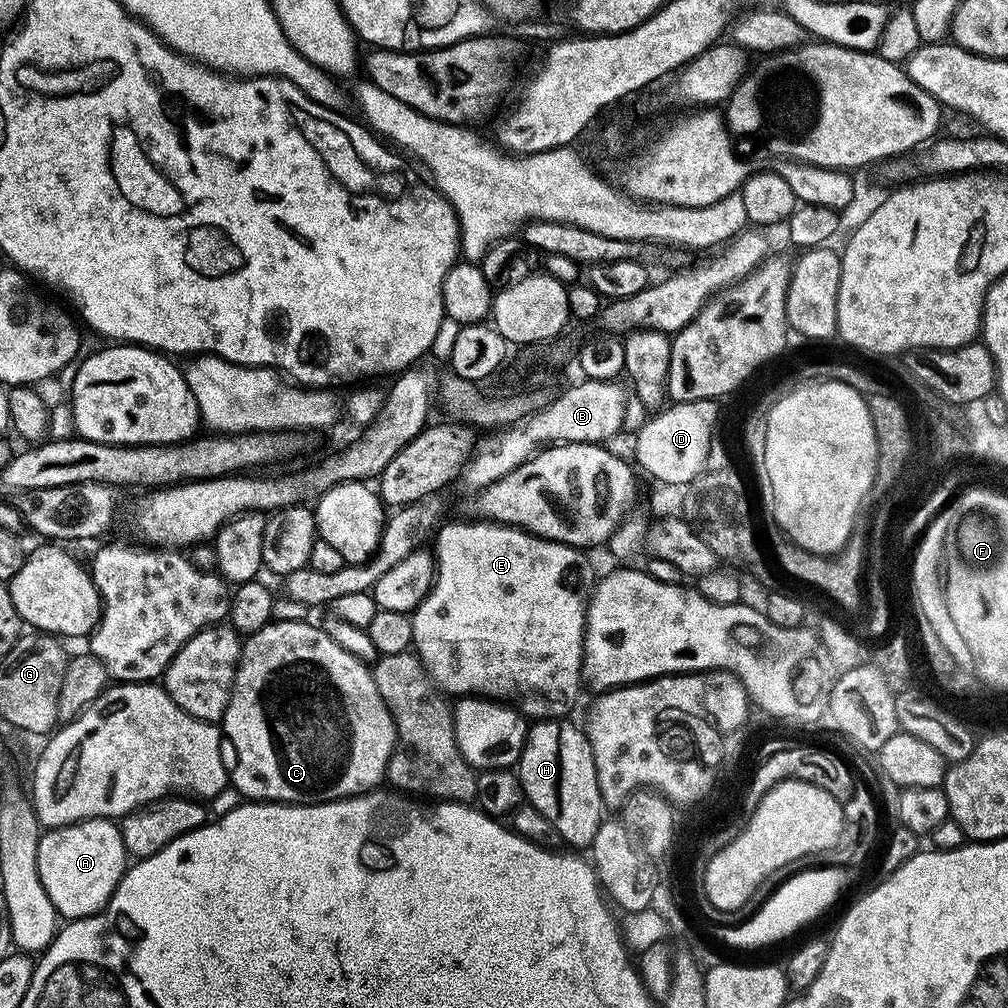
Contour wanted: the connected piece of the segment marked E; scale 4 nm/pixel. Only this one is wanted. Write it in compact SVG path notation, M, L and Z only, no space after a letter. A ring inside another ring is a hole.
M479 518L468 520L460 520L457 524L446 526L444 524L435 533L435 580L428 596L411 613L413 624L411 647L437 687L453 697L487 696L493 700L502 700L519 708L525 717L536 720L567 717L568 711L575 706L576 699L580 696L580 684L582 685L584 674L584 629L588 622L588 601L592 589L598 583L598 572L592 569L592 564L588 561L589 553L562 542L543 540L533 532L523 532L520 528L512 528L508 524L498 524Z

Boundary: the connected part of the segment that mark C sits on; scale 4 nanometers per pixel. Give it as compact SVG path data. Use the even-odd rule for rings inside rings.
M275 621L268 623L264 628L256 633L249 635L243 641L240 650L240 664L236 668L236 683L232 686L232 697L228 699L228 708L224 712L222 721L222 732L232 743L232 748L236 751L236 765L233 763L230 768L230 784L234 789L237 788L241 792L243 799L248 802L271 802L274 804L325 804L331 800L344 800L347 796L361 796L364 792L371 792L377 787L379 780L383 781L388 774L388 763L393 752L396 751L396 723L390 714L390 710L386 706L386 702L382 698L382 694L378 694L378 686L372 677L372 668L365 661L358 659L354 654L350 654L346 650L342 650L342 646L338 646L338 642L334 642L334 638L330 638L330 634L324 632L323 627L312 625L312 622L305 621Z

